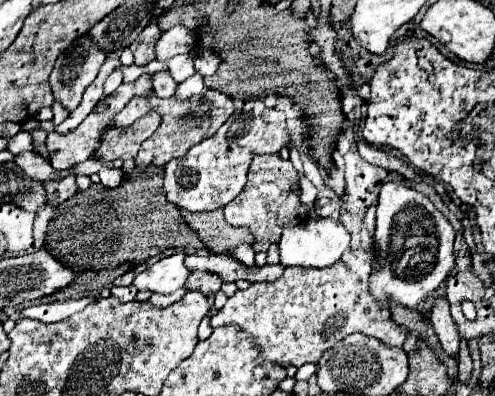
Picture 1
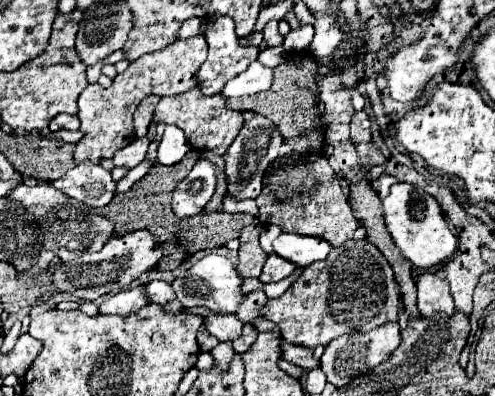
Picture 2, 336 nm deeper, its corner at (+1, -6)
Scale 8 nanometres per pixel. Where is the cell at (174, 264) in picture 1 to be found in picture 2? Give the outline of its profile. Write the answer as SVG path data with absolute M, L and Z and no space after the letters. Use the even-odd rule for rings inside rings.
M219 253L205 255L189 271L179 275L171 285L173 285L175 293L177 293L177 299L185 307L207 307L207 309L211 309L213 313L219 313L219 315L235 313L239 309L241 301L245 299L245 293L241 291L243 279L239 277L235 265L227 257L223 257Z

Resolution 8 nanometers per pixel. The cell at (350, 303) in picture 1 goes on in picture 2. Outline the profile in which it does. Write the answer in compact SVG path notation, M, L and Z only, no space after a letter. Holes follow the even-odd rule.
M349 241L343 243L341 247L335 247L327 259L317 261L309 267L305 267L303 277L299 277L283 297L279 299L269 299L267 307L263 309L265 319L273 321L283 339L301 347L315 349L317 345L327 345L339 335L351 333L351 331L371 331L375 327L381 327L389 321L397 321L397 311L399 311L399 287L393 277L391 265L383 257L383 253L369 241Z

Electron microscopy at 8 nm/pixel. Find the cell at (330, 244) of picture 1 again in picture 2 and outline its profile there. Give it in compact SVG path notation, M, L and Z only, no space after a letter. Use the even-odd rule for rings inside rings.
M281 233L273 241L273 253L295 263L297 267L307 267L315 261L325 259L331 253L331 245L317 237L305 237L295 233Z

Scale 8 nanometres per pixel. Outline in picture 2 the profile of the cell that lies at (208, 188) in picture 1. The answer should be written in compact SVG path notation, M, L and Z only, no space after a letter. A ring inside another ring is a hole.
M199 159L189 175L173 191L173 213L177 217L193 217L205 209L215 191L215 167L207 159Z

